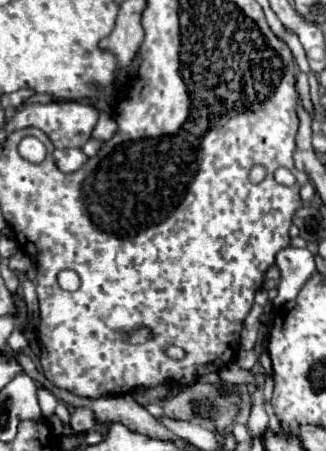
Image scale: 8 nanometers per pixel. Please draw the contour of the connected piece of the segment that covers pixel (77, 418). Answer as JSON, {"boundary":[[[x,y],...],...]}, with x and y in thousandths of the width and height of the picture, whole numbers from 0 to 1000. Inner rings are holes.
{"boundary":[[[236,902],[218,920],[218,947],[236,956],[236,960],[255,960],[255,956],[273,956],[291,947],[291,920],[273,902]]]}

